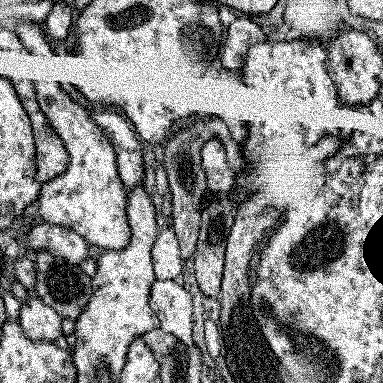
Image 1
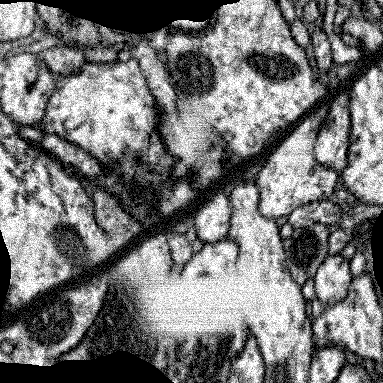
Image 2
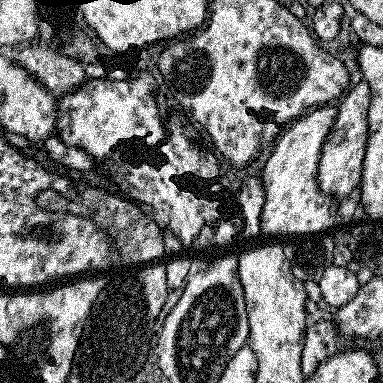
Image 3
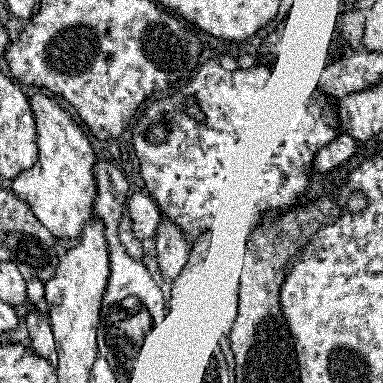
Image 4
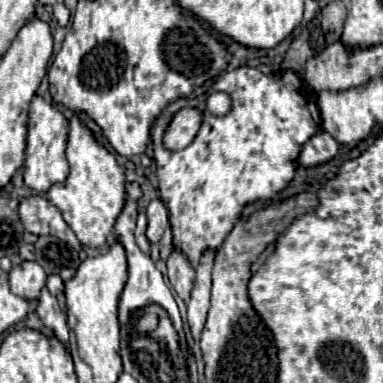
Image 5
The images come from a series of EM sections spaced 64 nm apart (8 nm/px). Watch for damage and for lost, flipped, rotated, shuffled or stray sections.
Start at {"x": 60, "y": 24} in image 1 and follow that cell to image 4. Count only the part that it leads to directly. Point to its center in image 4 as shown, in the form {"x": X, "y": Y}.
{"x": 21, "y": 1}

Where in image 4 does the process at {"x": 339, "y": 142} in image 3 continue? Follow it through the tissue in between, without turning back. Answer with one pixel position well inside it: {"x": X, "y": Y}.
{"x": 16, "y": 144}

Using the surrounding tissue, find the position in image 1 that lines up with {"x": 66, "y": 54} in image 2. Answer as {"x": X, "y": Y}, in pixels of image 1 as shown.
{"x": 316, "y": 38}

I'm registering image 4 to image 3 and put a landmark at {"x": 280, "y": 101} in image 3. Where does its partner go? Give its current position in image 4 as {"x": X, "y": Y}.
{"x": 75, "y": 75}

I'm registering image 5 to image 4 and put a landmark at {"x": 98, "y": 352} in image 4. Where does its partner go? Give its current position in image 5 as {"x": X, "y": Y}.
{"x": 123, "y": 366}

